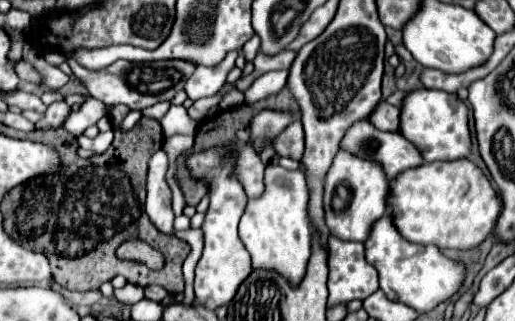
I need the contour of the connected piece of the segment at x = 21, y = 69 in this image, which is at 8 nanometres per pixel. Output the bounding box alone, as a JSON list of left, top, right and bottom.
[18,61,40,83]

